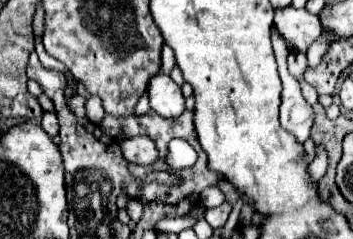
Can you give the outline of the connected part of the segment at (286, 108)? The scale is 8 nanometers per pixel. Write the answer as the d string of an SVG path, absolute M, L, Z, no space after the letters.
M272 29L272 43L274 43L274 53L276 53L276 63L278 63L278 75L282 81L280 123L286 131L290 131L298 139L298 143L304 143L310 137L314 111L304 101L304 97L300 93L300 83L296 81L296 77L292 77L288 73L286 57L290 55L290 49L288 49L286 41L274 33L274 29Z

